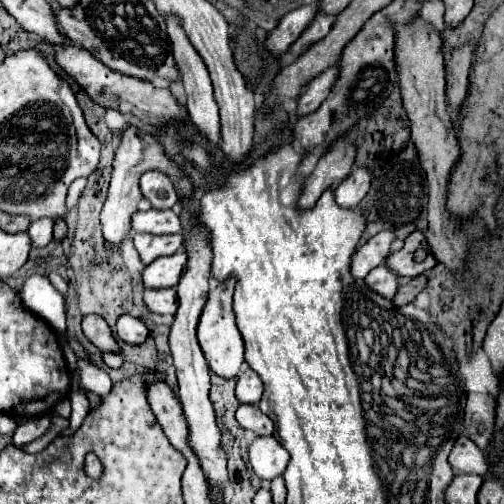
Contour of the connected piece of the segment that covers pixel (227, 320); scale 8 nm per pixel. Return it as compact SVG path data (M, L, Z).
M227 278L225 282L219 282L211 292L205 302L205 308L201 312L199 324L197 324L197 338L201 344L201 350L209 362L209 368L215 374L221 374L223 378L237 376L239 366L243 364L243 338L237 330L235 324L235 314L231 308L233 302L233 290L235 290L235 278Z

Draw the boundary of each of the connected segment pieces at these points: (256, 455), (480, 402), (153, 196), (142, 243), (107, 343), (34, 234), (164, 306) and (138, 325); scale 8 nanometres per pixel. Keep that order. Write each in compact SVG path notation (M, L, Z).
M259 436L249 446L249 462L261 480L273 480L287 468L289 452L273 436Z
M469 394L465 404L465 434L481 448L489 446L489 438L493 436L493 408L495 398L489 394Z
M157 170L145 172L141 176L141 192L153 208L173 208L179 202L169 176Z
M137 234L135 236L135 248L139 252L141 262L147 266L155 258L169 256L177 252L183 246L183 236L173 234L173 236L153 236L153 234Z
M85 316L83 318L83 334L93 342L101 352L115 352L121 354L117 340L111 334L111 328L101 316Z
M39 218L31 222L29 226L29 236L35 248L43 248L53 240L53 220L51 218Z
M145 290L143 302L155 314L175 314L177 310L175 290Z
M125 314L117 320L117 336L127 344L143 344L149 336L149 330L143 320Z

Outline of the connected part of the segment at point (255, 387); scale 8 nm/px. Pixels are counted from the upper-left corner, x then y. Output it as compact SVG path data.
M247 370L243 376L237 378L235 396L241 404L259 404L261 394L263 394L263 382L257 376L257 372Z

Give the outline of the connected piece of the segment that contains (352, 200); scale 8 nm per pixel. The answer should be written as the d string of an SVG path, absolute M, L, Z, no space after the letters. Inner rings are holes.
M353 170L337 188L335 188L335 202L341 208L357 208L357 204L365 198L369 190L371 174L369 170Z

